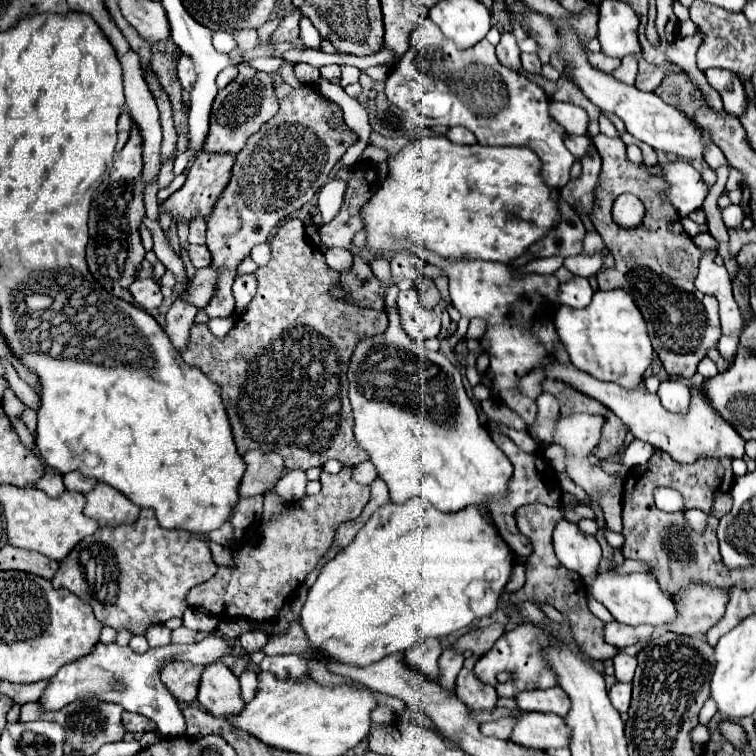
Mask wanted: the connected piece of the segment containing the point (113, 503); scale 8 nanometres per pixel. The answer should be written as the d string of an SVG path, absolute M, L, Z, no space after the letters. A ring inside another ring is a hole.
M98 482L90 492L86 492L84 514L98 520L100 526L116 528L122 524L136 522L140 506L128 500L122 492L116 492L112 486Z

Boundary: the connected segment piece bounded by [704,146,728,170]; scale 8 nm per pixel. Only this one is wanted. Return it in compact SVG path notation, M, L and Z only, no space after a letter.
M714 146L714 148L706 154L704 160L706 160L706 164L708 164L710 168L714 168L714 170L720 168L720 166L728 166L728 160L722 156L722 150L720 150L718 146Z

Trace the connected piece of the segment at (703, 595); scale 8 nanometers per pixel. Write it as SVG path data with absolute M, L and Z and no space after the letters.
M690 586L678 602L678 618L668 624L668 630L686 636L706 634L724 616L728 600L730 592L724 588Z

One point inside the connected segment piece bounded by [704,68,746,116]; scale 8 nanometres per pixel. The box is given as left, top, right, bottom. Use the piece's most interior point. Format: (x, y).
(728, 86)

